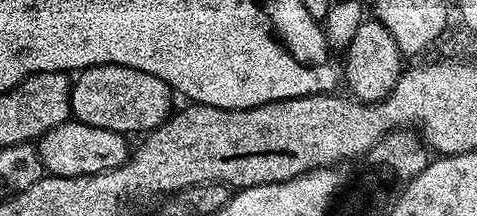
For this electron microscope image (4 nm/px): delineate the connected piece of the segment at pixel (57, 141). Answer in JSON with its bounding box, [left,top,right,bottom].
[36,118,132,176]

